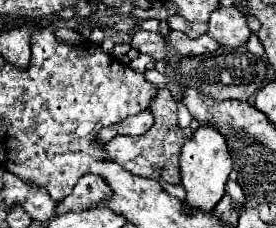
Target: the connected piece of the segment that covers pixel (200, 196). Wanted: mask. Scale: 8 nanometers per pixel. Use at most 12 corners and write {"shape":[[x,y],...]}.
{"shape":[[208,125],[182,145],[184,205],[212,211],[232,171]]}

